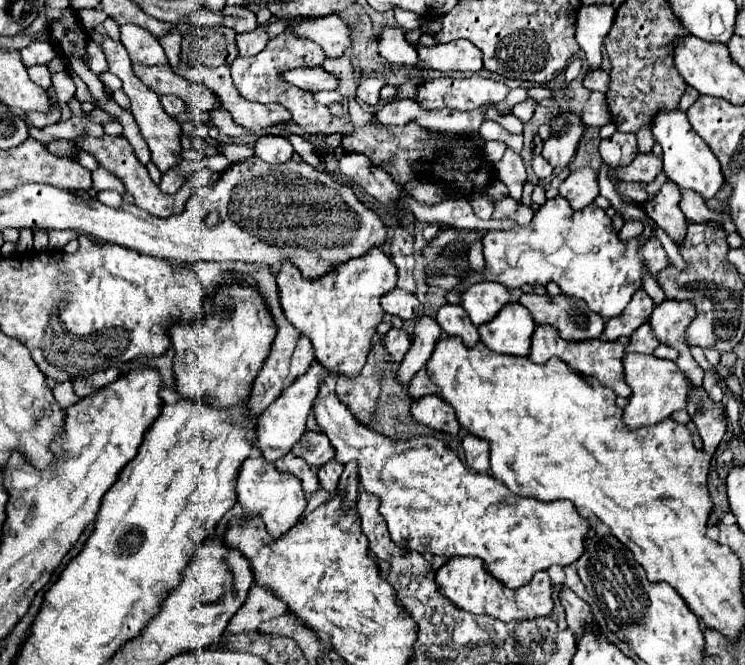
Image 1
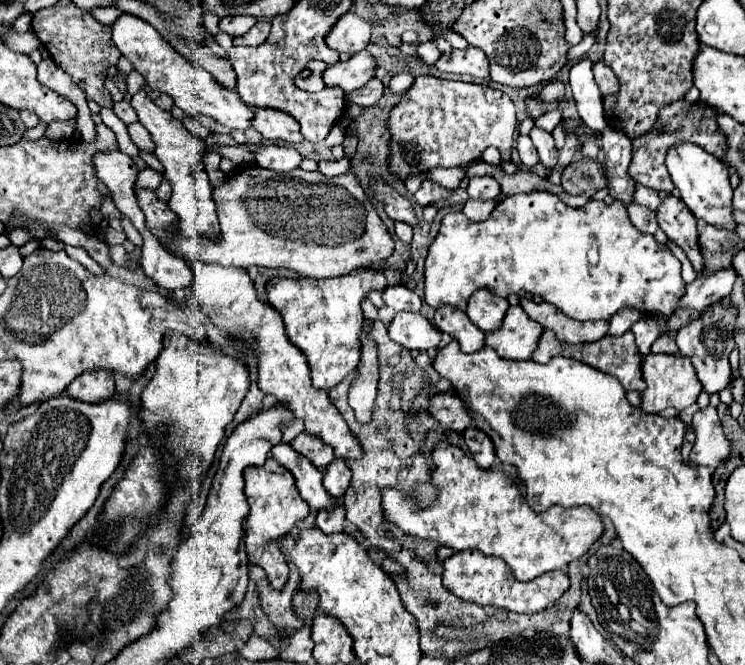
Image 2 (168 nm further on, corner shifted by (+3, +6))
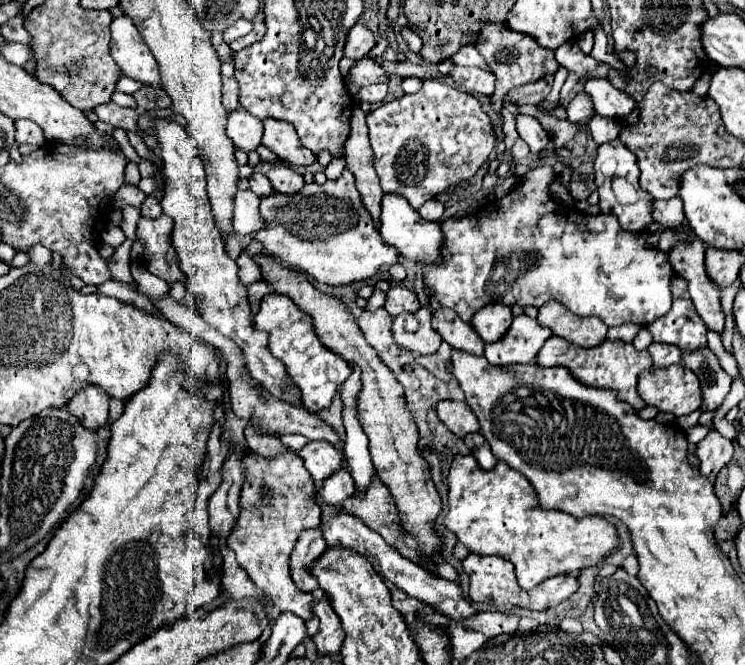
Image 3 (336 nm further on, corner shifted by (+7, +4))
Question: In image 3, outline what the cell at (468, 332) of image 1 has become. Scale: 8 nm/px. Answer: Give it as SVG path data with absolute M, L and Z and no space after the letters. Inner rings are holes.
M437 309L433 313L433 329L453 349L467 351L473 355L483 355L483 347L485 347L483 339L469 323L461 321L461 317L453 309Z

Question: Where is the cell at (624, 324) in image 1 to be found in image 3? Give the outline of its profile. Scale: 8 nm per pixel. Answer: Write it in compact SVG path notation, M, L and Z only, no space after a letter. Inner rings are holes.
M623 323L621 327L611 327L607 333L607 339L621 339L621 341L629 343L639 333L639 329L641 327L633 327L633 323Z

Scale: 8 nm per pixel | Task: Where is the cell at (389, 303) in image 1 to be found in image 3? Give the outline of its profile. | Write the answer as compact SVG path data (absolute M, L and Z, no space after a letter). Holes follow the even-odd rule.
M395 285L387 291L385 309L391 313L391 317L397 317L399 313L405 313L405 311L417 311L419 307L421 307L419 299L411 289L403 285Z

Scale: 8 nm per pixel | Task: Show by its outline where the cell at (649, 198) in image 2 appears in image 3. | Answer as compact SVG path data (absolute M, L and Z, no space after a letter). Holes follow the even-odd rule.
M669 199L669 201L655 201L653 217L663 227L677 227L685 221L681 199Z

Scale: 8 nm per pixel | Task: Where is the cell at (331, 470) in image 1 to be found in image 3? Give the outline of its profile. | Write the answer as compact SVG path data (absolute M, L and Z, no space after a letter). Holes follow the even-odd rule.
M341 469L333 473L329 479L321 481L321 487L317 489L317 495L327 505L341 505L349 495L353 495L355 483L347 469Z

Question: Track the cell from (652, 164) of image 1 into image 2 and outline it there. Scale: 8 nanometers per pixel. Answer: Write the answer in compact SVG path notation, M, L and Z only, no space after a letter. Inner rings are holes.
M675 101L673 105L667 105L661 111L661 119L651 133L647 133L645 137L633 139L633 159L629 165L629 175L635 179L635 183L641 183L641 185L651 187L655 191L671 193L673 183L671 183L671 177L665 169L665 153L667 153L669 145L675 145L677 141L693 141L693 143L701 145L705 151L709 151L711 155L721 159L725 153L721 149L721 139L723 139L723 147L727 149L727 141L725 141L725 137L721 137L721 131L717 129L715 113L711 109L707 109L705 103Z

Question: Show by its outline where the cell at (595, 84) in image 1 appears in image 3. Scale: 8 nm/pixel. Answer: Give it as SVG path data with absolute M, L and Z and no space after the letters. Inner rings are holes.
M589 79L585 83L585 93L589 93L595 113L601 117L625 117L637 109L637 103L621 89L615 89L607 79Z

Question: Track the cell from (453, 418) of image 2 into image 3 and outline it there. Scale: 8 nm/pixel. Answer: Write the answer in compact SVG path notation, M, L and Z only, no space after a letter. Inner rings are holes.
M451 399L441 401L437 405L437 415L457 437L465 437L467 433L479 431L479 421L471 413L467 403L459 403L459 401L451 401Z

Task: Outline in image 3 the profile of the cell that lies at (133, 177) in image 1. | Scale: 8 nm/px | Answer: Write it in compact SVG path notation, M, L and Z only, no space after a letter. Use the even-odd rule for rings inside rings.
M161 215L157 219L139 219L137 237L143 243L143 265L149 273L165 279L167 283L183 281L177 253L171 247L173 219Z

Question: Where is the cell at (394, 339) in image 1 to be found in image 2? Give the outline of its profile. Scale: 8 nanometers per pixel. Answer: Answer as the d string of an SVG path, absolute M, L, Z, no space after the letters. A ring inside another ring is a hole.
M397 313L389 323L389 337L407 349L435 349L441 333L421 313Z

